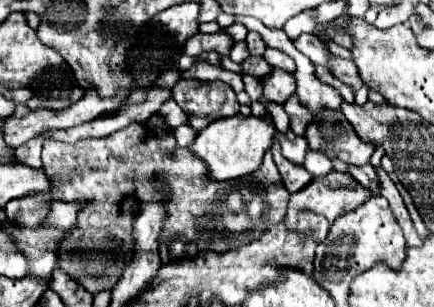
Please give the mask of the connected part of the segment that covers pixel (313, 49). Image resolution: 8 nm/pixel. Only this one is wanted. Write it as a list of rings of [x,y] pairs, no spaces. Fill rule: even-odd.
[[[302,34],[300,38],[293,41],[294,45],[304,56],[308,56],[312,62],[316,64],[322,64],[328,68],[330,60],[334,58],[332,52],[328,50],[328,46],[314,34]]]

